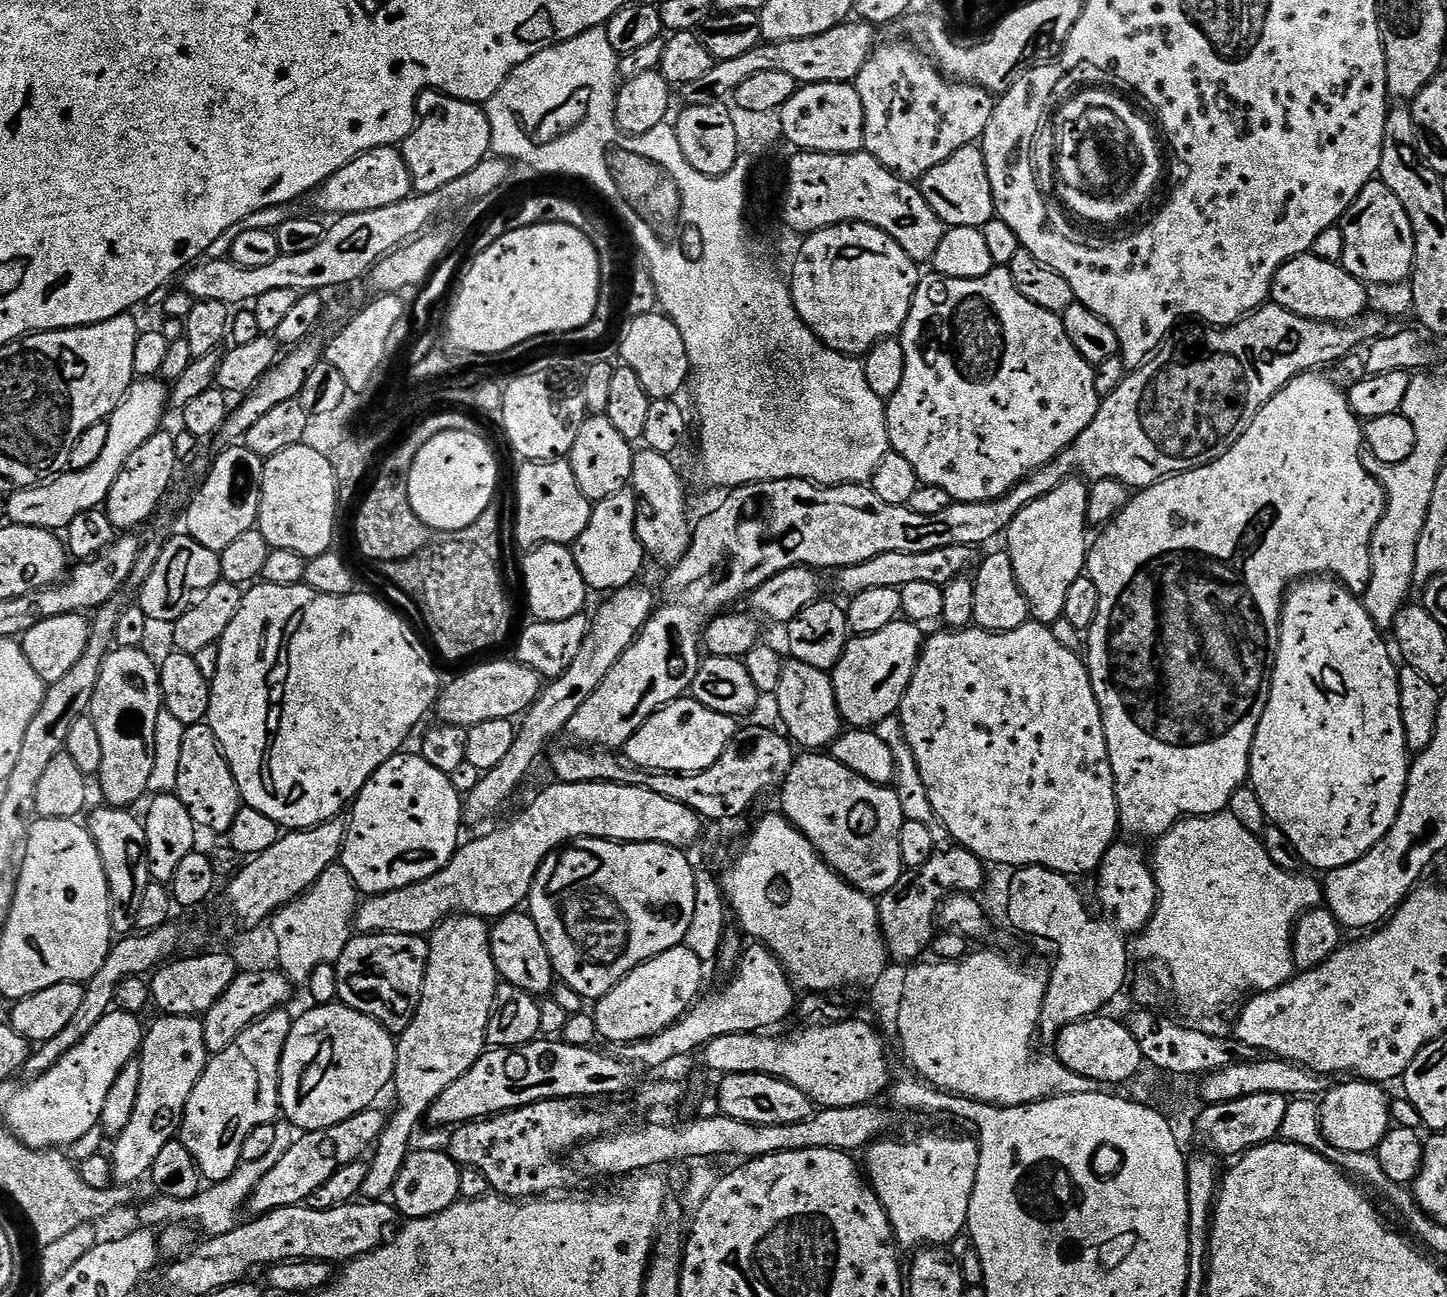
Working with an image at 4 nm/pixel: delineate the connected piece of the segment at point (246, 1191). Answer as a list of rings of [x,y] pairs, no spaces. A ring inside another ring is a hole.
[[[287,1122],[276,1124],[276,1137],[274,1138],[274,1147],[258,1162],[250,1162],[244,1164],[240,1180],[240,1192],[228,1192],[229,1185],[224,1182],[216,1182],[211,1186],[205,1187],[198,1195],[189,1200],[166,1200],[163,1198],[157,1199],[157,1204],[148,1204],[140,1212],[141,1225],[156,1226],[152,1224],[163,1225],[165,1222],[183,1222],[185,1225],[193,1226],[192,1224],[204,1224],[207,1220],[232,1220],[235,1221],[241,1211],[245,1211],[248,1197],[252,1191],[258,1186],[258,1182],[266,1175],[270,1174],[270,1170],[274,1170],[274,1165],[277,1164],[278,1158],[282,1158],[282,1154],[286,1154],[286,1150],[290,1150],[294,1139],[294,1129]]]

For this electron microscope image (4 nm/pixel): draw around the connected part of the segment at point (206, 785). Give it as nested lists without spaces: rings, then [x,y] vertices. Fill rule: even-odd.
[[[207,722],[189,724],[182,738],[182,758],[178,761],[178,782],[175,795],[190,812],[197,829],[226,834],[242,807],[234,774],[220,749],[218,738]]]

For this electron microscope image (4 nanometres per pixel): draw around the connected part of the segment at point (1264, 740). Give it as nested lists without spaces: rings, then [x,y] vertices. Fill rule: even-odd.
[[[1305,578],[1293,583],[1285,595],[1284,608],[1280,611],[1280,649],[1276,652],[1276,665],[1272,667],[1272,689],[1268,695],[1266,710],[1258,722],[1258,730],[1254,734],[1248,774],[1250,787],[1258,794],[1269,821],[1286,830],[1286,835],[1290,837],[1290,842],[1294,842],[1301,861],[1307,867],[1309,864],[1312,868],[1321,868],[1321,873],[1324,874],[1342,866],[1350,866],[1350,862],[1358,862],[1358,858],[1367,854],[1388,833],[1390,826],[1394,826],[1394,818],[1398,818],[1398,810],[1402,806],[1408,781],[1410,753],[1406,730],[1402,726],[1398,664],[1394,659],[1393,649],[1390,644],[1388,649],[1384,636],[1385,633],[1374,622],[1374,618],[1370,618],[1370,614],[1364,609],[1363,599],[1335,578]]]

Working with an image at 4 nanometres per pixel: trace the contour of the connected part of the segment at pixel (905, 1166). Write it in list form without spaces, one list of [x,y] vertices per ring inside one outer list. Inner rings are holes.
[[[916,1136],[913,1140],[881,1138],[866,1149],[866,1176],[886,1210],[901,1249],[949,1246],[968,1226],[980,1145],[968,1136]]]

